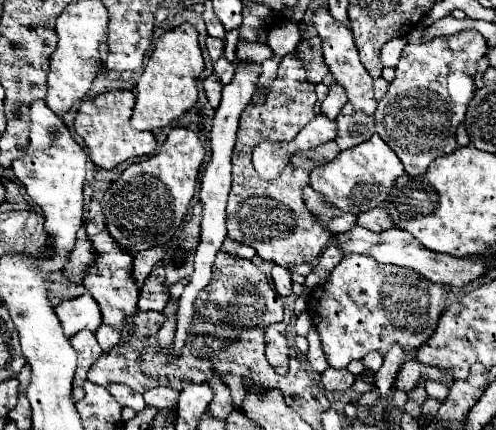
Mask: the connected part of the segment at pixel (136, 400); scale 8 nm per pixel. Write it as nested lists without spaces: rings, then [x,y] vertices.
[[[112,383],[112,385],[108,385],[106,389],[108,389],[108,393],[110,393],[122,407],[132,407],[136,413],[146,407],[142,395],[134,393],[134,391],[132,391],[128,385],[124,385],[124,383]]]

